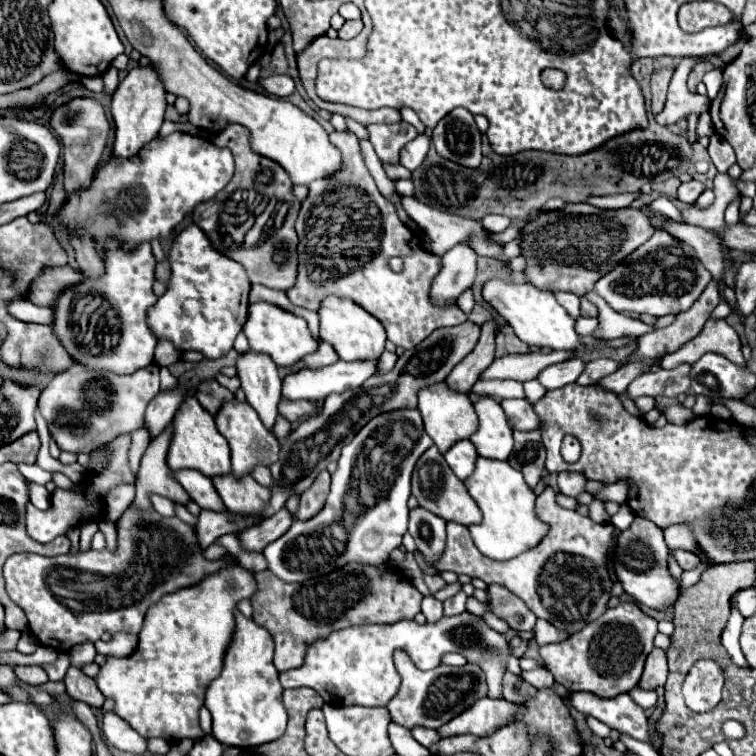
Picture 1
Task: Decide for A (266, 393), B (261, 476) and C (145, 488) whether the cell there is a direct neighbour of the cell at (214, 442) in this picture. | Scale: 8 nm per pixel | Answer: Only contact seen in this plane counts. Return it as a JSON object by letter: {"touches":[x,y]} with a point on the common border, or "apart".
{"A":"apart","B":"apart","C":{"touches":[167,449]}}

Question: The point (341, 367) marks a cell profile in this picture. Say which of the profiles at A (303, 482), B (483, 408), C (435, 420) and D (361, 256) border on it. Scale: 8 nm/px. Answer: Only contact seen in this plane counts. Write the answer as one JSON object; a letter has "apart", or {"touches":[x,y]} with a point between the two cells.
{"A":{"touches":[349,390]},"B":"apart","C":"apart","D":"apart"}

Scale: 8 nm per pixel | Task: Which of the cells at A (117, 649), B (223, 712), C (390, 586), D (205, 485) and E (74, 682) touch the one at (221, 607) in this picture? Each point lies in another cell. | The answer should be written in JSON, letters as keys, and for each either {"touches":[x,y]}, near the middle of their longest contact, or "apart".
{"A":{"touches":[129,653]},"B":{"touches":[223,656]},"C":{"touches":[255,584]},"D":"apart","E":{"touches":[98,688]}}

